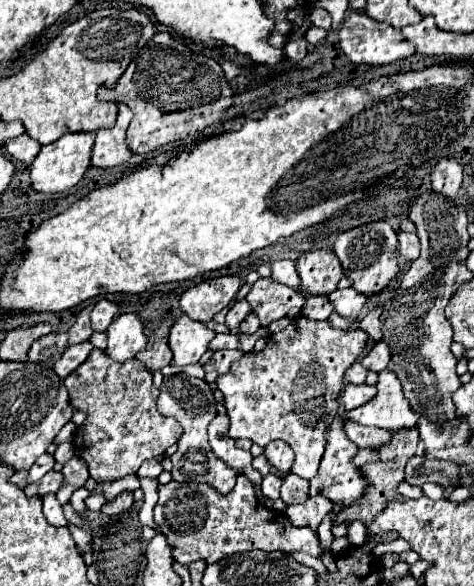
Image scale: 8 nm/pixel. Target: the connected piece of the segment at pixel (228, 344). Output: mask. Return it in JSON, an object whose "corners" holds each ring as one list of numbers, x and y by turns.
{"corners":[[215,335,213,341,209,343,209,349,211,351,219,351,219,349,237,349,237,343,239,343,239,337,237,335]]}

